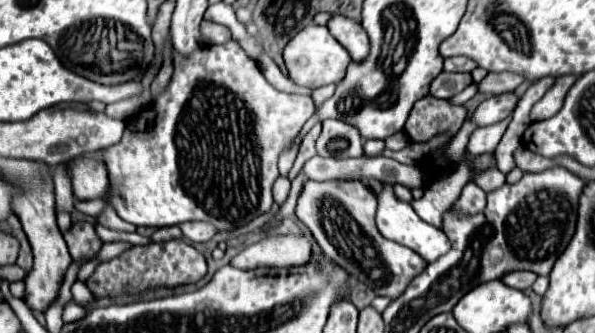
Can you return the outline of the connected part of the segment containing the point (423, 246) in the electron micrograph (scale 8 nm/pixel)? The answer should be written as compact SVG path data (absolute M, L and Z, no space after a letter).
M384 183L382 191L380 191L380 195L378 195L376 221L378 221L380 233L382 233L386 239L396 241L396 243L400 243L400 245L404 245L404 247L416 247L416 253L418 253L424 261L428 261L428 263L436 261L438 257L442 257L446 251L452 249L452 243L450 243L450 239L444 235L444 231L440 231L438 227L434 227L434 225L422 221L422 219L418 217L418 213L412 209L410 203L400 201L400 199L396 197L396 193L394 193L394 189L392 189L392 183Z

